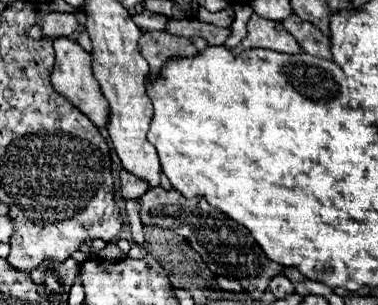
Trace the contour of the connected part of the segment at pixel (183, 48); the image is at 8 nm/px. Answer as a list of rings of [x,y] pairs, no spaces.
[[[145,31],[139,39],[139,53],[149,63],[149,79],[157,79],[163,65],[173,57],[195,57],[197,49],[191,39],[169,35],[167,31]]]

